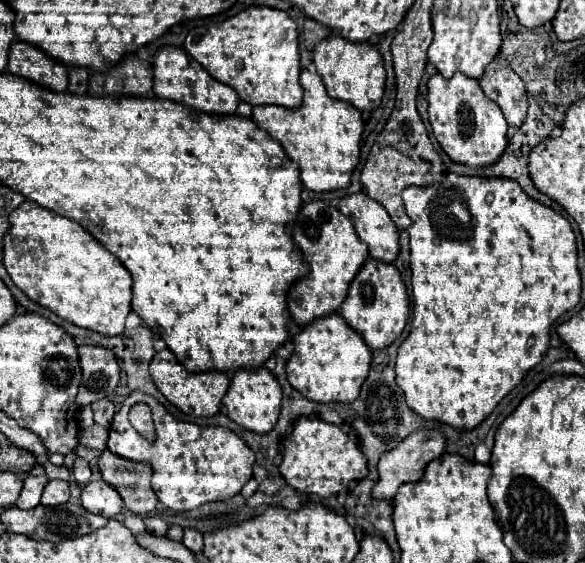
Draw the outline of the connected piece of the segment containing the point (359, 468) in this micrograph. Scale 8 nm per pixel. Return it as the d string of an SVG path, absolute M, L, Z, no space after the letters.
M298 417L292 427L292 435L284 447L280 473L294 489L324 499L346 489L352 481L364 479L368 475L366 463L368 459L360 451L358 443L352 441L340 427L316 417Z

